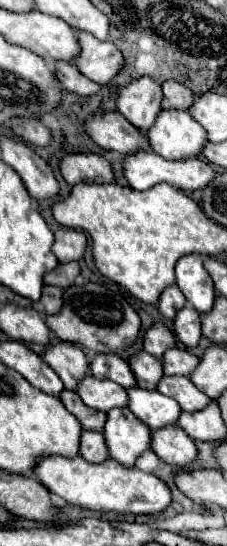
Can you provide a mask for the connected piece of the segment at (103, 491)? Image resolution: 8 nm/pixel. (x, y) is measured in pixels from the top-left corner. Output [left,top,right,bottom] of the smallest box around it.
[33,456,171,514]

